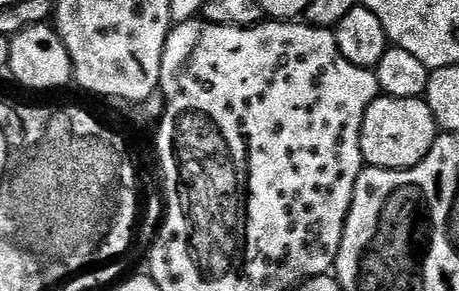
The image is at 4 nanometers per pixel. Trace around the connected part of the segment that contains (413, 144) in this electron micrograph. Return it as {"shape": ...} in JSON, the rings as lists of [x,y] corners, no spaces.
{"shape":[[[378,96],[363,116],[361,157],[380,170],[406,170],[424,160],[438,135],[437,121],[424,98]]]}

